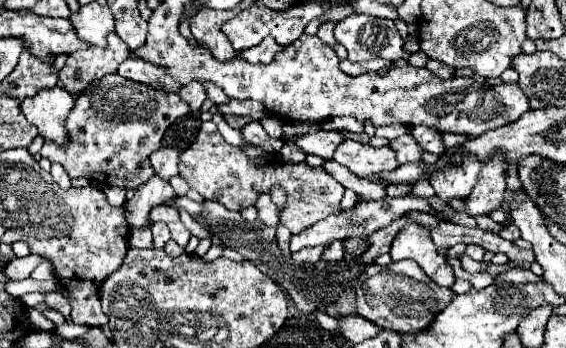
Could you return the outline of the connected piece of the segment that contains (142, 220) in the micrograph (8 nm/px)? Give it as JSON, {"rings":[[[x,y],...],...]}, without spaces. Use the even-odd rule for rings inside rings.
{"rings":[[[152,176],[148,182],[144,182],[132,196],[130,202],[126,202],[126,220],[130,224],[130,228],[140,228],[150,224],[148,222],[148,212],[152,206],[162,204],[166,200],[170,200],[170,196],[176,196],[174,188],[170,186],[170,182],[160,180],[160,176]]]}

